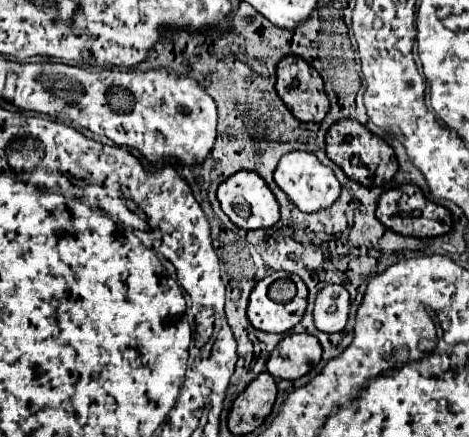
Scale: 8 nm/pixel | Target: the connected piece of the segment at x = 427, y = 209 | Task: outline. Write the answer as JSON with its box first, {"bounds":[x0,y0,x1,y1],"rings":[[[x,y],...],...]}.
{"bounds":[377,185,451,237],"rings":[[[399,185],[377,199],[377,219],[391,231],[413,237],[437,237],[451,231],[451,213],[429,201],[417,185]]]}

